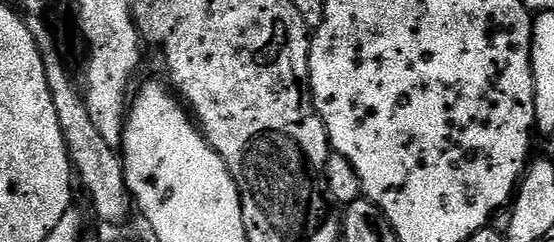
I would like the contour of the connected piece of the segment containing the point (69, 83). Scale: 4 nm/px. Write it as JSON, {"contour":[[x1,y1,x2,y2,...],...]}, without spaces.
{"contour":[[26,18,28,32,32,32,32,40,36,40,36,48,42,53,44,60,44,76,48,76,48,88,52,92,52,104,56,108,56,116,60,120,62,135,66,141,66,151,70,154,70,165,73,173,82,181,94,210,102,222,110,226,122,226,132,214,130,189,126,186,126,177,122,167,121,153,96,132,96,124,92,124,92,116,88,116,86,100,81,89,74,87,74,78,58,51,58,42,52,31,46,27,42,18]]}

